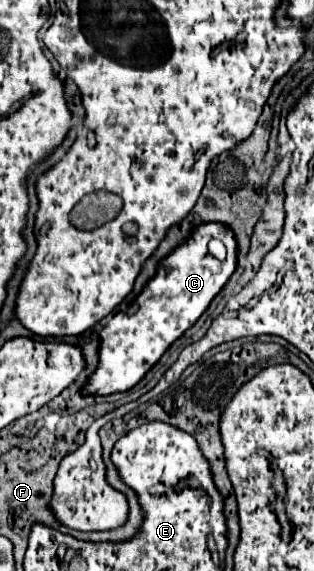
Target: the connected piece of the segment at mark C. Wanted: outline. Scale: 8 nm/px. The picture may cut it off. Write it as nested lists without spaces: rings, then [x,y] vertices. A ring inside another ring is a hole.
[[[213,222],[195,228],[191,238],[175,248],[175,252],[171,252],[171,256],[159,264],[155,278],[151,278],[137,296],[137,310],[133,314],[115,314],[101,330],[99,366],[89,384],[83,388],[83,394],[107,396],[133,388],[165,354],[165,350],[199,320],[211,300],[223,290],[237,268],[237,248],[237,238],[225,224]],[[213,238],[225,244],[225,260],[219,260],[209,252],[209,242]]]

